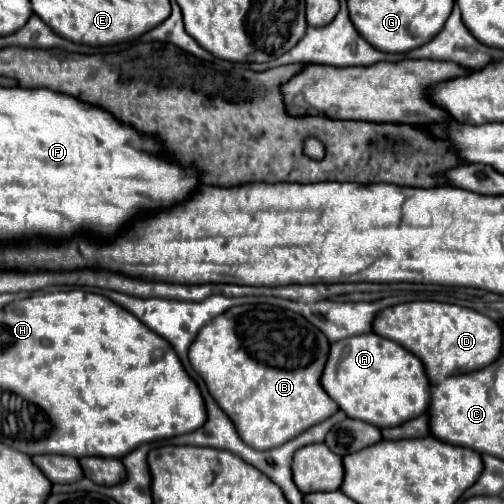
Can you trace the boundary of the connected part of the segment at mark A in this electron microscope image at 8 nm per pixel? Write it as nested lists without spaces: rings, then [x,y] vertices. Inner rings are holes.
[[[374,332],[332,342],[320,384],[348,418],[376,424],[378,428],[402,424],[428,410],[430,384],[420,358]]]

